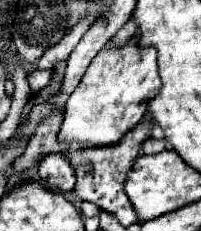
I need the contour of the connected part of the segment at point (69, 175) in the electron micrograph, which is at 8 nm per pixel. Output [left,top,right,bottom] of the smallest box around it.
[38,154,76,190]

